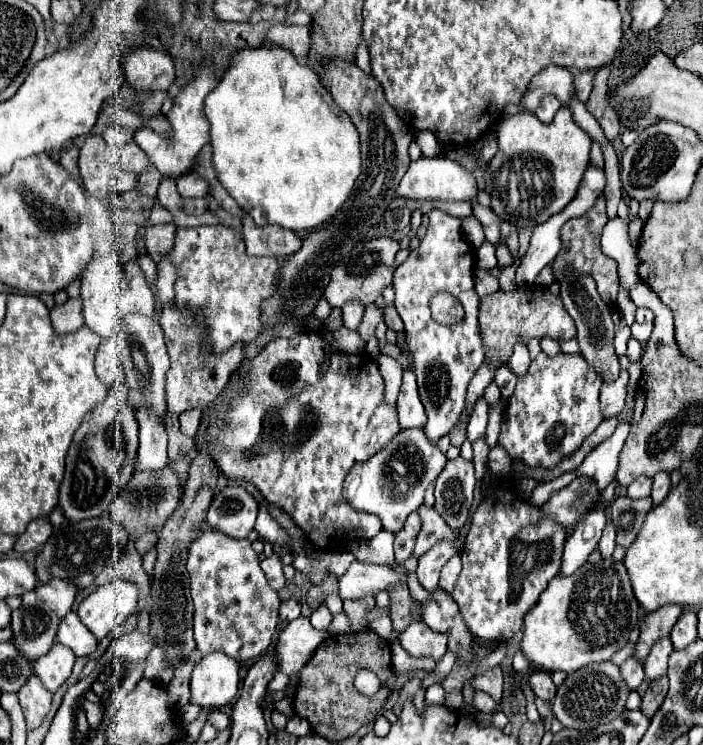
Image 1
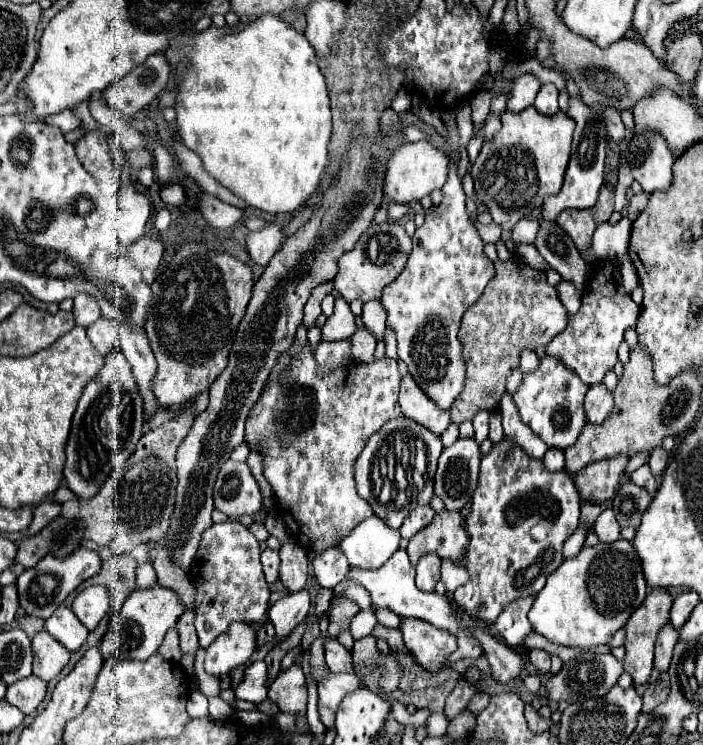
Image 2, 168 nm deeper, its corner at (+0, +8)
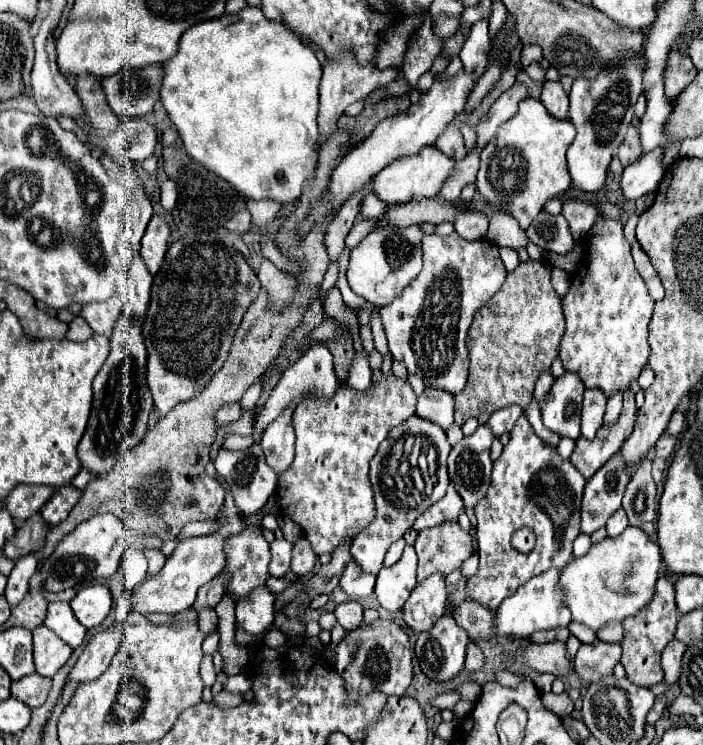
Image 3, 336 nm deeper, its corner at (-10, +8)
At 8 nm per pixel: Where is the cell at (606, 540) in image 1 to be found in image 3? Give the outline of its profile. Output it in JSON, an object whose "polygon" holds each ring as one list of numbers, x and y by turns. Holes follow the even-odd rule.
{"polygon":[[618,509,618,511,614,513,614,517,610,517,608,523,606,523,606,531,608,531,610,537,620,535,626,527,628,527,628,517,626,517,626,513,624,513,622,509]]}

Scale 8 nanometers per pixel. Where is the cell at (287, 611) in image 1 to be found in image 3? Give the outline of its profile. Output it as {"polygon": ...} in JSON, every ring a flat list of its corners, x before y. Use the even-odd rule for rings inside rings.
{"polygon":[[300,537,300,539,294,543,294,547,292,547,292,567,290,567,290,571,292,571,294,575,302,577,302,575,306,575,306,573,310,573,310,571,314,569,316,559,318,559,318,557,314,555,308,539,306,539,306,537]]}

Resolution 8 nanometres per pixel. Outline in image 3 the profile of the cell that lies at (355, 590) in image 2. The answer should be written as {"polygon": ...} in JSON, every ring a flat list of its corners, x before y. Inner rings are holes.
{"polygon":[[416,415,394,427,380,443,374,459,370,461,370,483,378,513,374,523,366,527,366,531,362,531,362,535,358,535,350,545,352,557,366,573,378,573,386,547,412,529,412,523,420,513,444,497,446,487,450,485,446,469,448,453,450,443,446,433,438,425]]}

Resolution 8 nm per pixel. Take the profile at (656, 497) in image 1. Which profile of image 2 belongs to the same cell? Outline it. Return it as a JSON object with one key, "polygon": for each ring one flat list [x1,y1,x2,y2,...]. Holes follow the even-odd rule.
{"polygon":[[656,447,656,451,650,453,648,465,650,465,650,469,658,481,662,479,662,471,666,469,666,463,668,463,668,453,662,447]]}

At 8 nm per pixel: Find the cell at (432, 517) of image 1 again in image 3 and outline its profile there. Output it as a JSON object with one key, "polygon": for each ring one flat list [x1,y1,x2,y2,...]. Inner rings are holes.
{"polygon":[[446,521,418,533,414,549,418,553,418,583,434,571,448,575,474,555,472,535,464,531,458,521]]}

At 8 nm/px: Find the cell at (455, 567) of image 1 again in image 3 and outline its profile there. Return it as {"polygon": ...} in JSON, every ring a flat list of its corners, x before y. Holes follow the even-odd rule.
{"polygon":[[472,555,470,559,466,559,466,563,460,567,460,571,462,571,464,581,472,579,478,573,478,555]]}

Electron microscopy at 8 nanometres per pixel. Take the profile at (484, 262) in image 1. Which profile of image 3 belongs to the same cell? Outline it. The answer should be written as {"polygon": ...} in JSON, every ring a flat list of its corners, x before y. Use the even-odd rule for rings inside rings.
{"polygon":[[500,247,500,259,504,263,504,267,508,271,512,271,516,265,518,265,518,255,514,249,508,249,508,247]]}

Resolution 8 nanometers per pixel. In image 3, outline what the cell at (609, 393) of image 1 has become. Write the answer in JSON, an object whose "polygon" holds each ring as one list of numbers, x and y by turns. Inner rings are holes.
{"polygon":[[586,389,584,407,582,407,582,437,594,439,596,431,604,423,606,395,600,389]]}

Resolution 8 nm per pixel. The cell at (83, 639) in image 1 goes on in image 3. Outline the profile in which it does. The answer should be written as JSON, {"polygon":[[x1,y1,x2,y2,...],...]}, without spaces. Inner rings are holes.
{"polygon":[[50,603,44,625,72,649,80,647,86,639,86,627,74,617,68,603]]}

